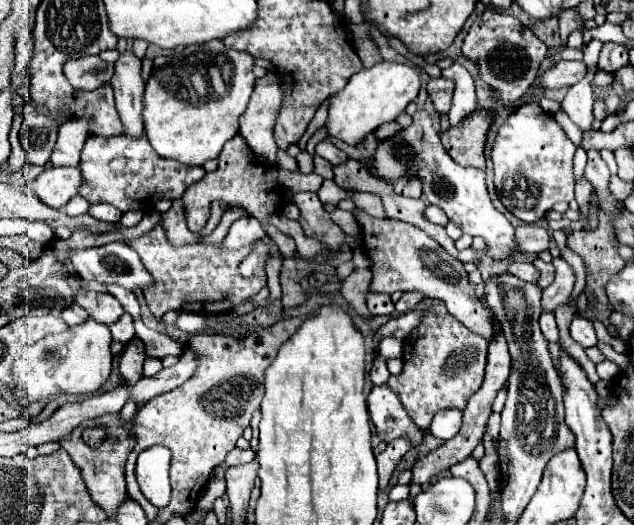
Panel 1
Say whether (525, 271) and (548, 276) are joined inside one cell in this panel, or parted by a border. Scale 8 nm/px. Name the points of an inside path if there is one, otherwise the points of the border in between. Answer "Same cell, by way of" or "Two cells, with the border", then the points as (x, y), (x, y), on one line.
Two cells, with the border (532, 264), (540, 271), (540, 279), (536, 283)

